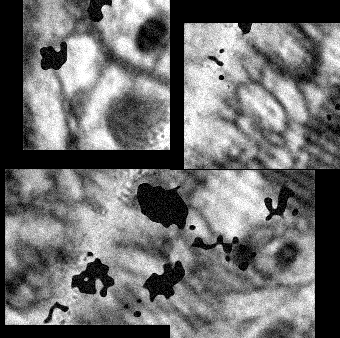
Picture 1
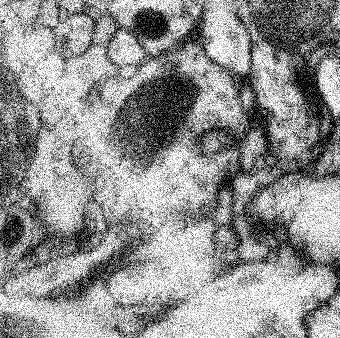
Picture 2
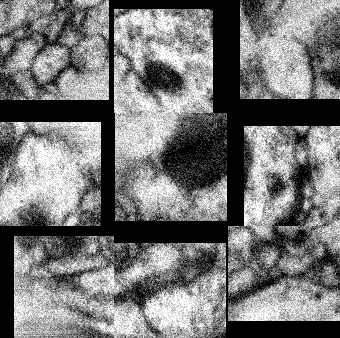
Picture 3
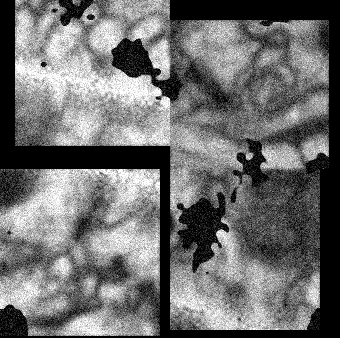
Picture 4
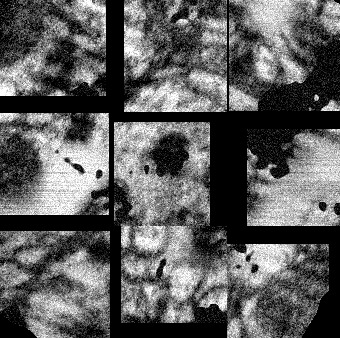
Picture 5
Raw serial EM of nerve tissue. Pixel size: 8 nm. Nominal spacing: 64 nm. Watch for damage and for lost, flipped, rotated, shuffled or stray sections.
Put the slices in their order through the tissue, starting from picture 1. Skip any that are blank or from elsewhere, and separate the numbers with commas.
1, 2, 3, 4, 5

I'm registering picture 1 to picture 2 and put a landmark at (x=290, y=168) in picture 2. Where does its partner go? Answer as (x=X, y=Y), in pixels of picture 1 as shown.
(x=37, y=199)

